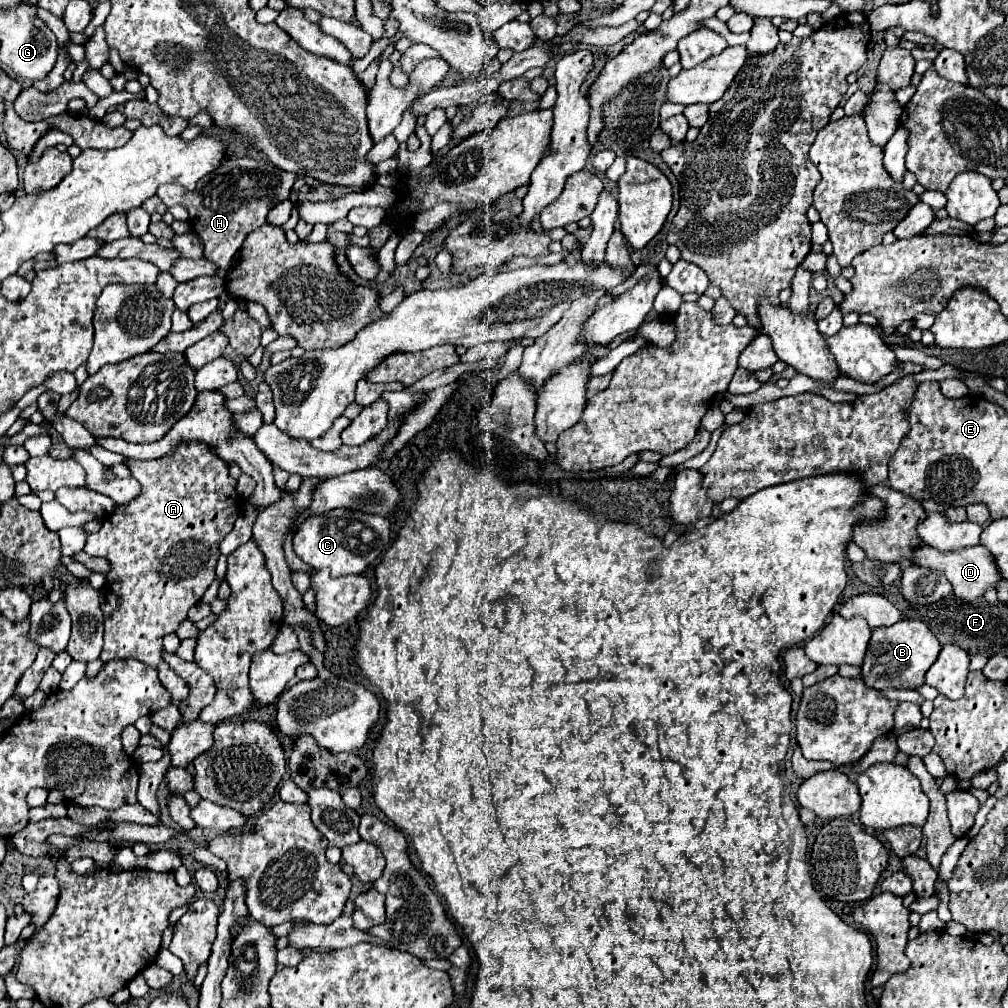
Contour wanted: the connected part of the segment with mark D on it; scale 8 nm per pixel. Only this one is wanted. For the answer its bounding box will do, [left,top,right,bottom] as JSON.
[910,544,1002,600]

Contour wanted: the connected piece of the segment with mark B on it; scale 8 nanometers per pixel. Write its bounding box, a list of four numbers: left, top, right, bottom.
[862,620,940,688]

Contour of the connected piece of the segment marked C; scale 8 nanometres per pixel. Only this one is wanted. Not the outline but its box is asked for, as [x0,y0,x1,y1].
[294,508,390,578]

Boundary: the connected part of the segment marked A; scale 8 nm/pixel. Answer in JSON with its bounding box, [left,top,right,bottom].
[84,440,242,700]

